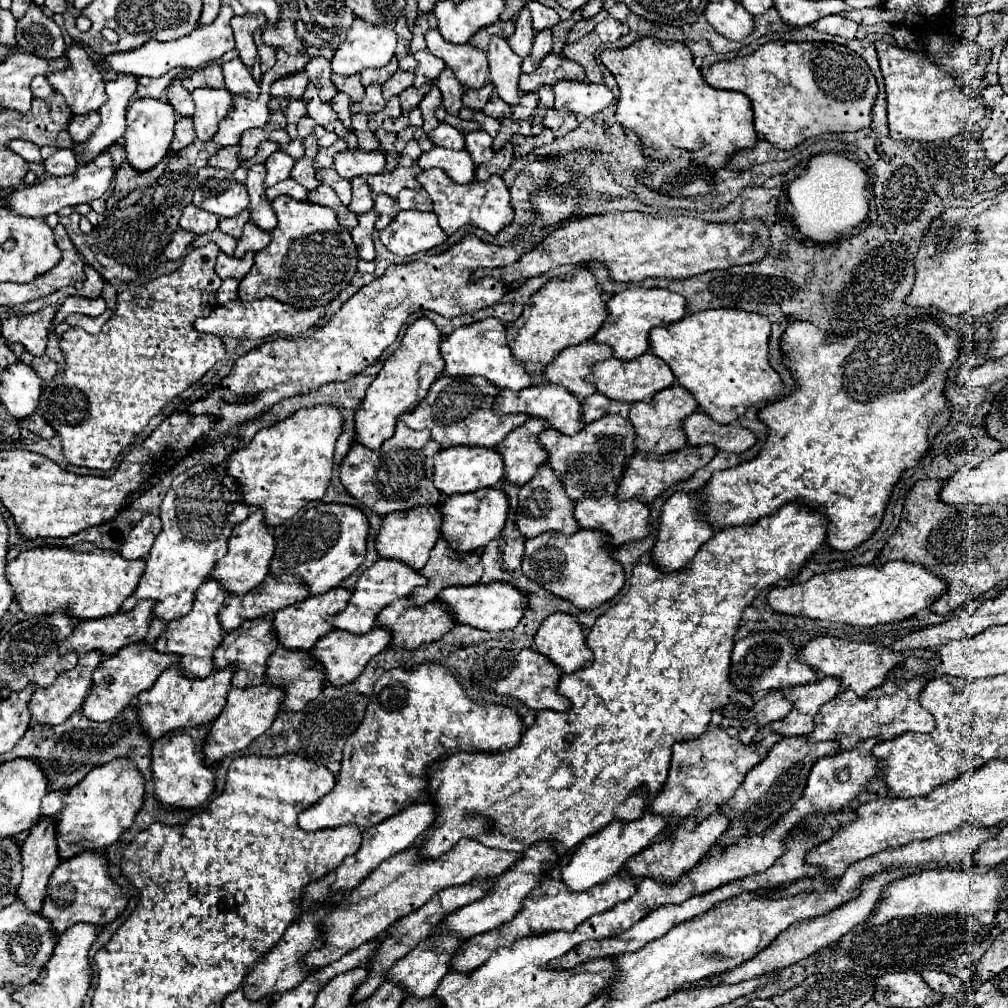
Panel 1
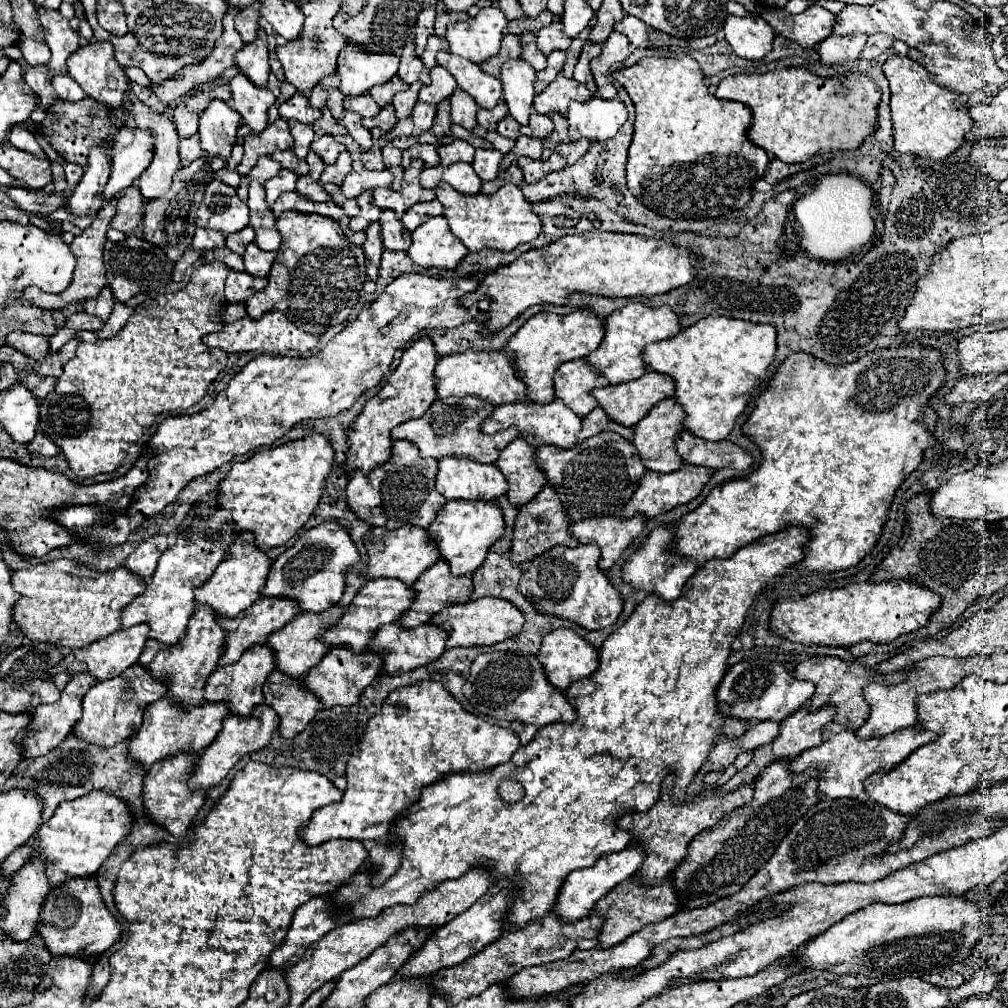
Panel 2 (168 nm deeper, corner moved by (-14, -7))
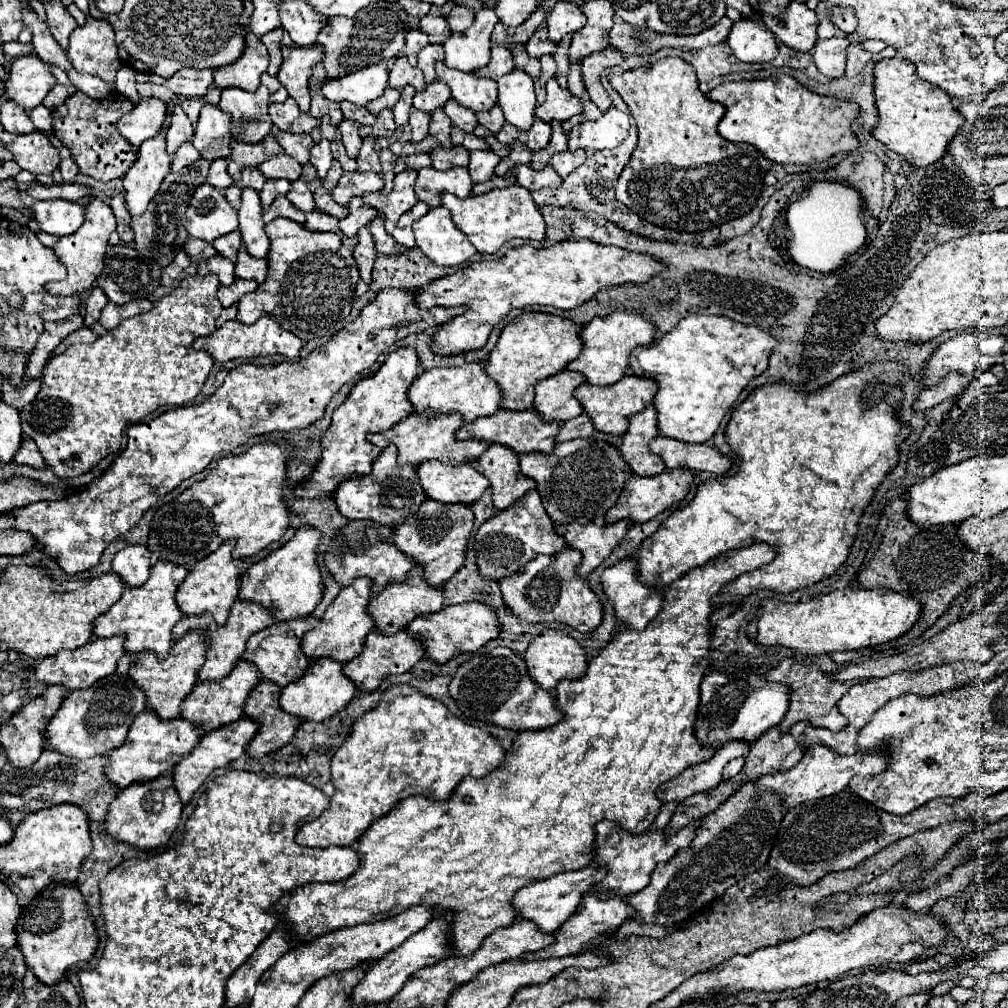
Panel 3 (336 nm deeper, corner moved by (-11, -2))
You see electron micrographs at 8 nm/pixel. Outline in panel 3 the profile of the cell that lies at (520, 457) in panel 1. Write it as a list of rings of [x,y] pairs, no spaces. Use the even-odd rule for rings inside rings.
[[[491,445],[483,457],[475,463],[481,473],[489,479],[493,489],[493,505],[497,509],[507,509],[523,493],[535,487],[531,477],[519,473],[519,455],[505,445]]]

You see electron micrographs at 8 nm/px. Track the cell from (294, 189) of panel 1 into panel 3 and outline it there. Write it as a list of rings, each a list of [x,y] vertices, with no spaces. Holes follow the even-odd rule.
[[[279,195],[269,209],[265,209],[263,213],[263,221],[269,223],[273,221],[275,217],[287,217],[291,221],[297,221],[301,225],[305,225],[305,213],[301,209],[295,209],[295,205],[291,205],[291,201],[285,197],[285,195]]]

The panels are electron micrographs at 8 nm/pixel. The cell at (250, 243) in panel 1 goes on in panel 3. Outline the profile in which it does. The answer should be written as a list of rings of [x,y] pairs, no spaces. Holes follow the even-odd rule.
[[[241,247],[237,255],[237,263],[235,263],[235,277],[255,279],[263,283],[267,277],[267,259],[255,259],[247,253],[245,247]]]

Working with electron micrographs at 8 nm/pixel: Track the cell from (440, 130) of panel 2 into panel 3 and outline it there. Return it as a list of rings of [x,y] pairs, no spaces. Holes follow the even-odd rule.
[[[443,107],[435,109],[433,111],[433,117],[431,117],[431,127],[429,127],[429,135],[433,135],[443,147],[451,147],[451,139],[449,139],[449,131],[451,131],[451,121],[449,117],[445,115]]]

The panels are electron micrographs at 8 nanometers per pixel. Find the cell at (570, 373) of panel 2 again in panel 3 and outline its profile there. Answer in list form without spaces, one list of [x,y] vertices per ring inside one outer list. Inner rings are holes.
[[[563,369],[535,387],[535,409],[543,415],[543,419],[551,421],[567,421],[583,413],[581,403],[573,395],[573,391],[585,383],[585,375],[579,371]]]

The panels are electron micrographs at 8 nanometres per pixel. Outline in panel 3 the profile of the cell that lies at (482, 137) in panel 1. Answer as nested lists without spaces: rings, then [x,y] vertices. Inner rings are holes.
[[[491,149],[487,151],[471,151],[471,161],[469,161],[469,173],[473,177],[475,183],[481,181],[489,181],[495,173],[497,163],[501,161],[501,157],[497,153],[493,153]]]

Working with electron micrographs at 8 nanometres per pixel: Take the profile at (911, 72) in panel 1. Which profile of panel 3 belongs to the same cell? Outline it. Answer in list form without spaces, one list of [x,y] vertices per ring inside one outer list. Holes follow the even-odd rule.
[[[901,57],[883,59],[875,65],[875,99],[879,123],[877,129],[873,129],[873,137],[919,167],[927,167],[941,159],[965,121],[951,103],[951,97],[941,87],[921,81],[915,73],[915,65]]]

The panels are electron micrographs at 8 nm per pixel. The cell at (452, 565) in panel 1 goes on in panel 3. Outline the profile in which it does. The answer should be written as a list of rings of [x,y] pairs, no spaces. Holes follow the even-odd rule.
[[[417,565],[405,583],[391,583],[389,587],[385,587],[377,597],[373,597],[371,605],[369,605],[369,613],[371,617],[375,619],[375,625],[387,633],[387,635],[393,635],[393,633],[399,633],[403,631],[415,617],[423,615],[423,613],[435,613],[439,609],[443,609],[445,601],[445,595],[443,595],[443,589],[441,587],[435,587],[431,585],[425,575],[423,575],[423,565]]]

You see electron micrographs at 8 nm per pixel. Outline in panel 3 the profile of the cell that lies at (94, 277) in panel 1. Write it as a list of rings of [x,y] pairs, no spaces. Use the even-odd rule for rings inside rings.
[[[95,287],[91,291],[91,295],[87,297],[85,301],[85,325],[93,325],[95,321],[99,321],[99,315],[101,315],[101,309],[109,303],[105,291],[101,291],[99,287]]]

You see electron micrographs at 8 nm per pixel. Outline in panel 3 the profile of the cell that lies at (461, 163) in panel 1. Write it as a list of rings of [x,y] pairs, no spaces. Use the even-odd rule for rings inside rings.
[[[423,167],[417,173],[417,183],[415,183],[415,193],[419,201],[429,203],[431,207],[439,205],[439,195],[443,191],[449,191],[461,199],[471,195],[471,175],[467,167],[451,167],[447,171],[437,171],[435,167]]]

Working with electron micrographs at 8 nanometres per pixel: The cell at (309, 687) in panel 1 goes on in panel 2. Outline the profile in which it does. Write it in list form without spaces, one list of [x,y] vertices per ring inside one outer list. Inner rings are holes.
[[[274,670],[262,688],[264,704],[276,710],[280,718],[278,734],[284,738],[300,734],[320,708],[320,700],[312,692],[302,690],[298,684],[300,680],[288,678],[286,674]]]

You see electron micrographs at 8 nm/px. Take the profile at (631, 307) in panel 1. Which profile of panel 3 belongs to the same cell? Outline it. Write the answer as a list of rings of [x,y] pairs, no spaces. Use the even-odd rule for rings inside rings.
[[[617,309],[611,315],[591,319],[583,327],[581,339],[583,339],[583,351],[575,361],[567,365],[567,369],[583,373],[591,385],[613,385],[627,375],[629,353],[633,351],[633,347],[647,345],[655,339],[655,325],[637,311]]]

